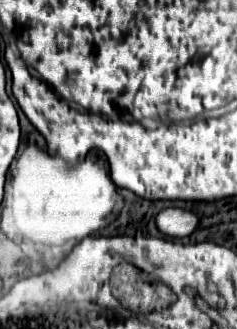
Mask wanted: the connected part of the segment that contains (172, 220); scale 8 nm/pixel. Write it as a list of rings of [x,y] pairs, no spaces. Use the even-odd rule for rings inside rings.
[[[165,208],[165,210],[161,210],[157,214],[155,222],[157,222],[157,228],[163,234],[171,236],[171,238],[189,236],[199,224],[195,214],[191,214],[187,210],[181,210],[181,208]]]

